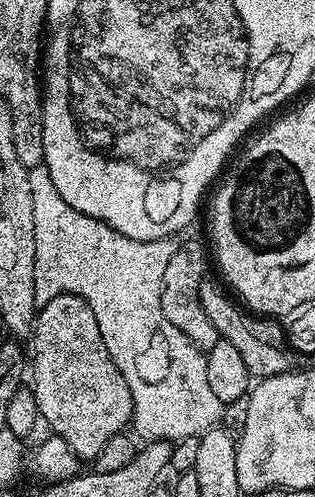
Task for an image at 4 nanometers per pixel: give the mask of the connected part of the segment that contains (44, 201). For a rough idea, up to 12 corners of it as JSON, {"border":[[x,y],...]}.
{"border":[[28,172],[34,297],[94,309],[141,440],[226,404],[162,313],[177,240],[134,241]]}

